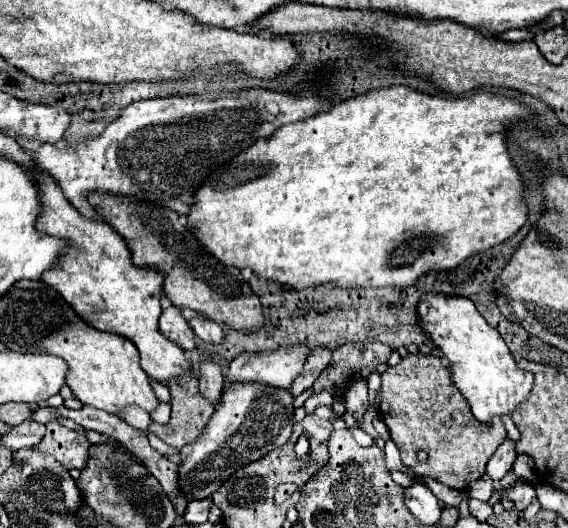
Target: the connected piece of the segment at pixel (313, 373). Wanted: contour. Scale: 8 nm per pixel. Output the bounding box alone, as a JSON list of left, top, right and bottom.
[289,347,331,397]

